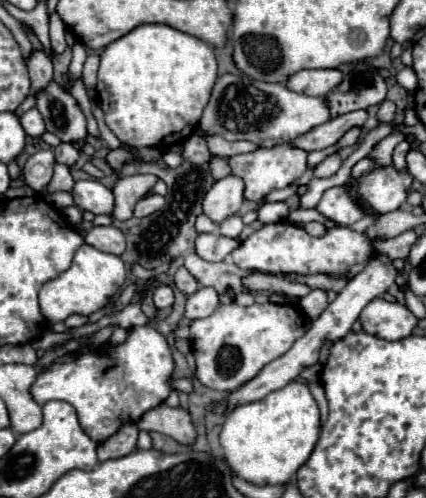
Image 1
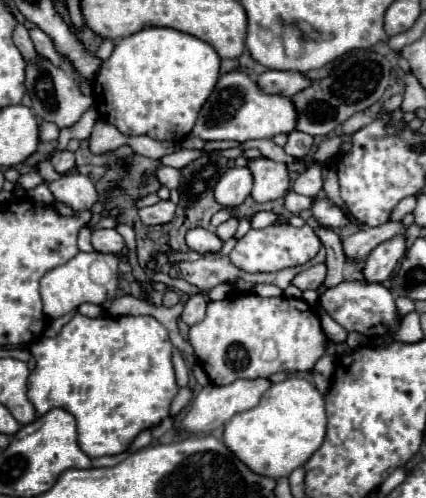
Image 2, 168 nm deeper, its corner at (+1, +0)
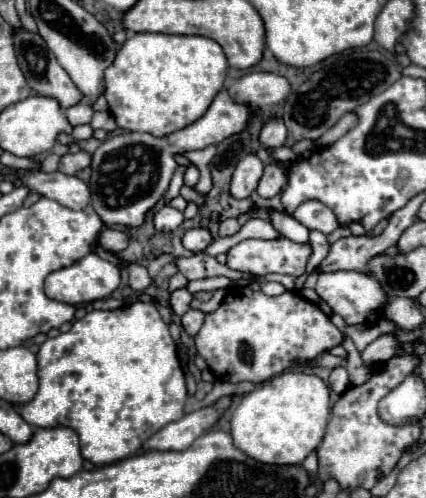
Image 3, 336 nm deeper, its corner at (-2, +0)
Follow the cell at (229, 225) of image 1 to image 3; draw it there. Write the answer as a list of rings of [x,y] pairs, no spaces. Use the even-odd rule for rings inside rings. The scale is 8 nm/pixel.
[[[228,218],[228,220],[222,220],[220,222],[220,236],[234,236],[236,232],[240,230],[240,224],[236,218]]]

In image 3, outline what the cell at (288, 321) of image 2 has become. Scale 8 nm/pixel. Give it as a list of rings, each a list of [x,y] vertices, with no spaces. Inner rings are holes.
[[[238,288],[224,296],[222,306],[206,314],[204,326],[196,336],[196,350],[208,368],[222,382],[266,382],[292,366],[294,358],[312,360],[342,344],[344,334],[330,318],[298,292],[266,296],[260,290]]]

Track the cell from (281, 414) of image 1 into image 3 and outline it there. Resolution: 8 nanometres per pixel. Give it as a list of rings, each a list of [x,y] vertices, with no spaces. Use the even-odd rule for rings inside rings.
[[[286,370],[258,390],[244,394],[232,414],[234,446],[264,464],[302,464],[322,442],[330,418],[330,388],[316,374]]]

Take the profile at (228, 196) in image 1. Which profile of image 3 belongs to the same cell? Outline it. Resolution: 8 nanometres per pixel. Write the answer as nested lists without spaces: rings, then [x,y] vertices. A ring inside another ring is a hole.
[[[256,154],[244,156],[238,162],[236,172],[232,176],[230,194],[234,198],[248,198],[256,190],[260,178],[262,178],[262,172],[264,172],[264,162]]]

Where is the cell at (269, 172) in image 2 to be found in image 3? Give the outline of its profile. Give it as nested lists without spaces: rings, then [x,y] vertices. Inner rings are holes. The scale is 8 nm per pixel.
[[[272,162],[272,164],[268,164],[268,166],[264,168],[264,174],[262,174],[262,178],[260,178],[260,184],[258,184],[258,190],[256,190],[256,192],[258,192],[262,198],[274,198],[276,194],[282,192],[286,180],[288,180],[288,178],[286,178],[286,172],[284,172],[276,162]]]

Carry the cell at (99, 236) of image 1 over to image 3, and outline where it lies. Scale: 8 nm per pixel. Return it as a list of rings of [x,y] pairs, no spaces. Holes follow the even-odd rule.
[[[104,228],[98,236],[98,242],[104,250],[110,250],[110,252],[122,252],[126,250],[128,246],[128,234],[126,232],[120,232],[120,230],[114,230],[114,228]]]

